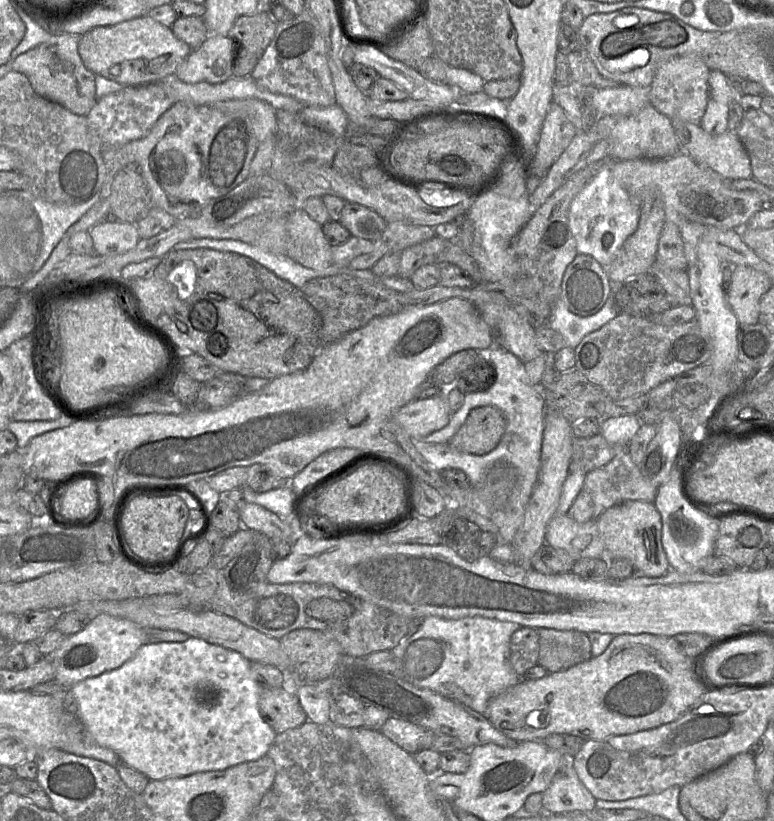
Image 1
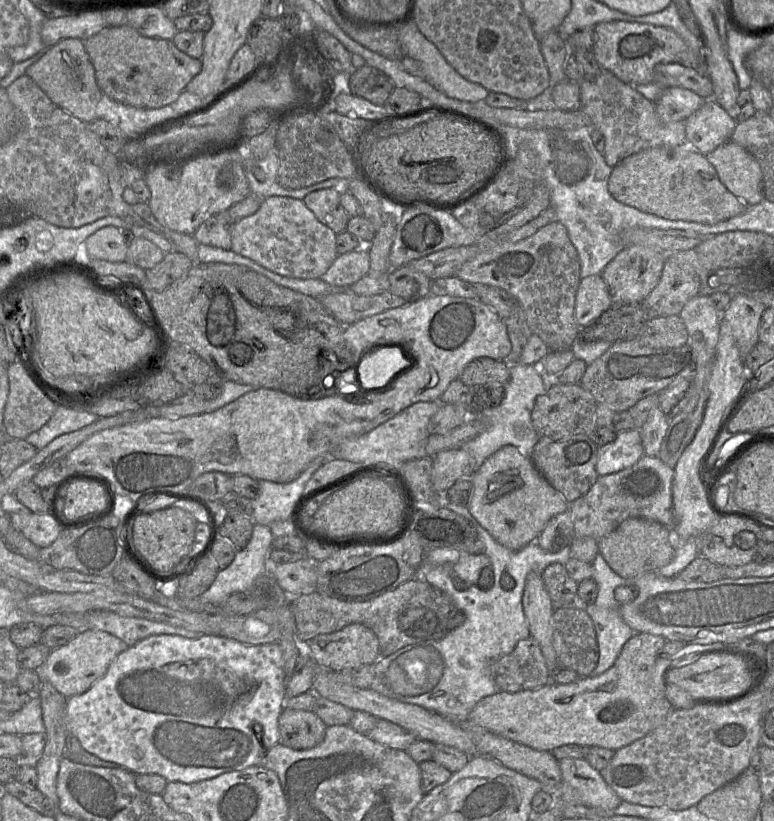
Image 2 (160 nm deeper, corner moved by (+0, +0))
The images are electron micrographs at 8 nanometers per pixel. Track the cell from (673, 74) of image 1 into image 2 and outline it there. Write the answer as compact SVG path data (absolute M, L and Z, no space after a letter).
M705 99L704 104L690 115L684 124L688 143L706 155L731 140L737 120L729 115L715 100Z

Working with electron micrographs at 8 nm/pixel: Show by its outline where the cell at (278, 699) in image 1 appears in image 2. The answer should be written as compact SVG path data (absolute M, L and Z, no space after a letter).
M285 707L278 728L281 744L294 750L307 750L323 741L327 725L313 711Z

